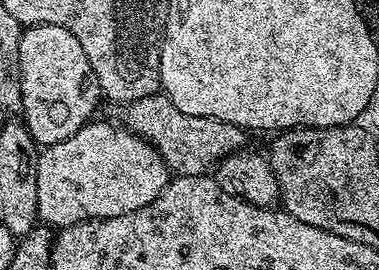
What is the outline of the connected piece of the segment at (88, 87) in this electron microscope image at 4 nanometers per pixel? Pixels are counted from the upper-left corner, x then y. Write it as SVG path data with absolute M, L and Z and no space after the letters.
M32 25L23 32L18 44L18 74L22 77L21 120L32 135L35 145L45 147L55 145L80 131L95 116L94 108L102 97L102 88L98 85L98 76L84 55L84 47L76 40L76 35L64 27L55 25Z

